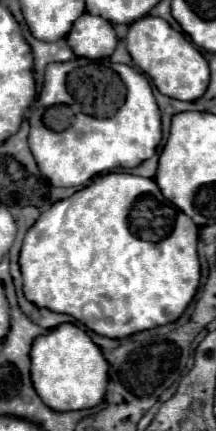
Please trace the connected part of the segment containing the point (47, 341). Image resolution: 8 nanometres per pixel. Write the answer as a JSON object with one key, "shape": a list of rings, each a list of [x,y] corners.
{"shape":[[[61,324],[57,328],[53,328],[47,334],[37,336],[33,346],[31,346],[31,380],[33,380],[33,386],[35,386],[37,394],[43,398],[43,402],[47,406],[51,406],[53,410],[59,410],[59,412],[83,410],[83,408],[97,406],[105,396],[107,370],[109,370],[109,364],[103,358],[99,346],[95,346],[93,340],[87,336],[87,332],[75,324]]]}

